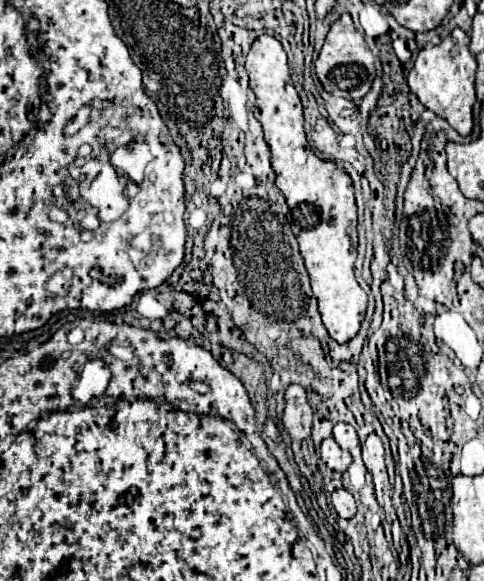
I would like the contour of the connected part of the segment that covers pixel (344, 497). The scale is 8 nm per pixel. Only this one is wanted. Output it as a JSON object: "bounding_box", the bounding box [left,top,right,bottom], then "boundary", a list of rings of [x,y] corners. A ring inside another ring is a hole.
{"bounding_box":[333,487,357,519],"boundary":[[[343,487],[333,493],[333,507],[335,507],[337,515],[343,517],[343,519],[351,519],[355,515],[355,511],[357,511],[353,495]]]}

